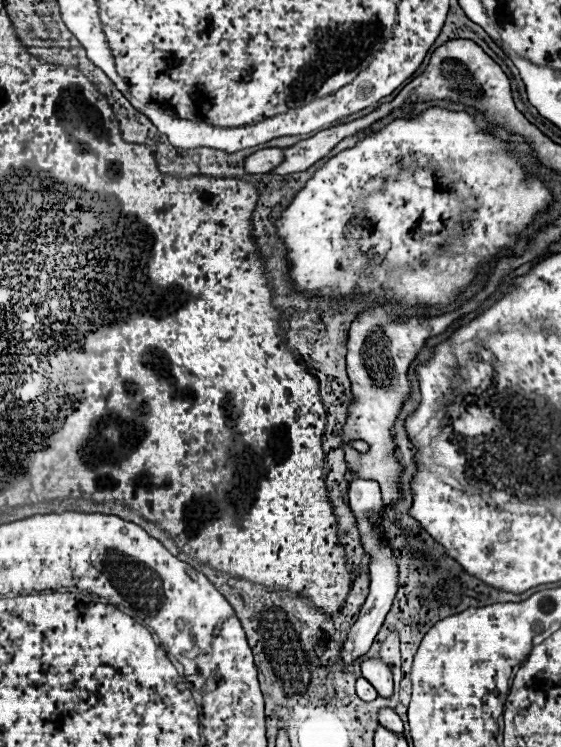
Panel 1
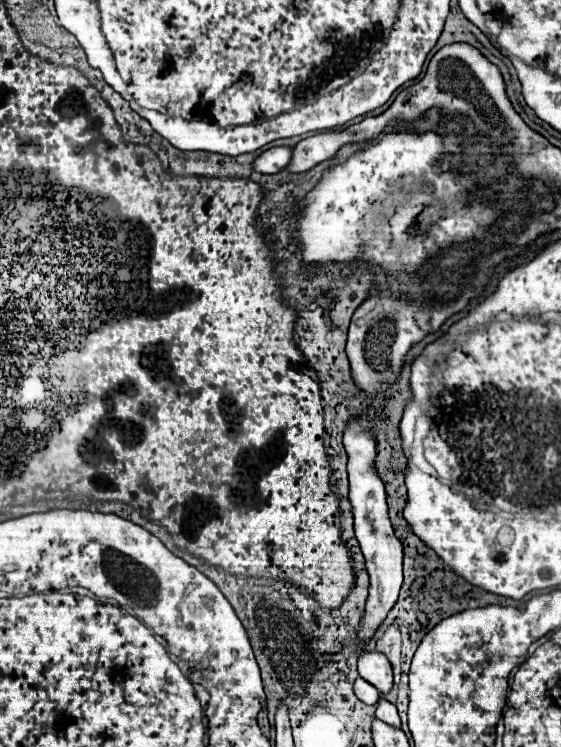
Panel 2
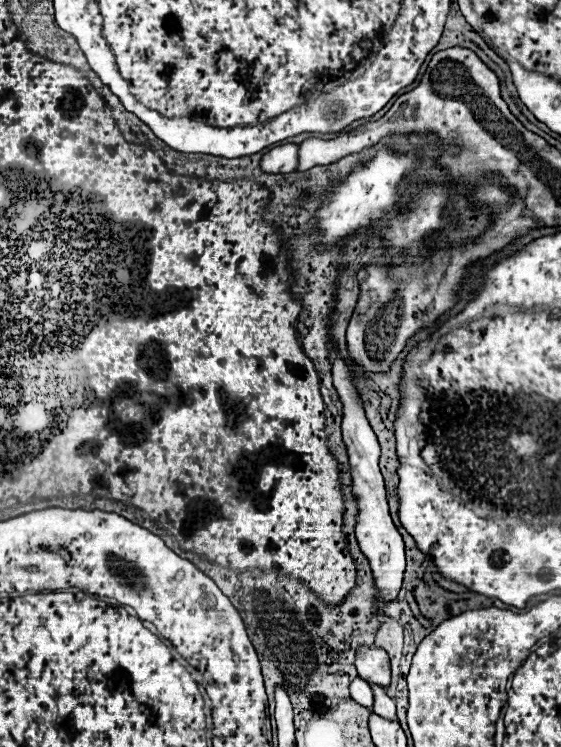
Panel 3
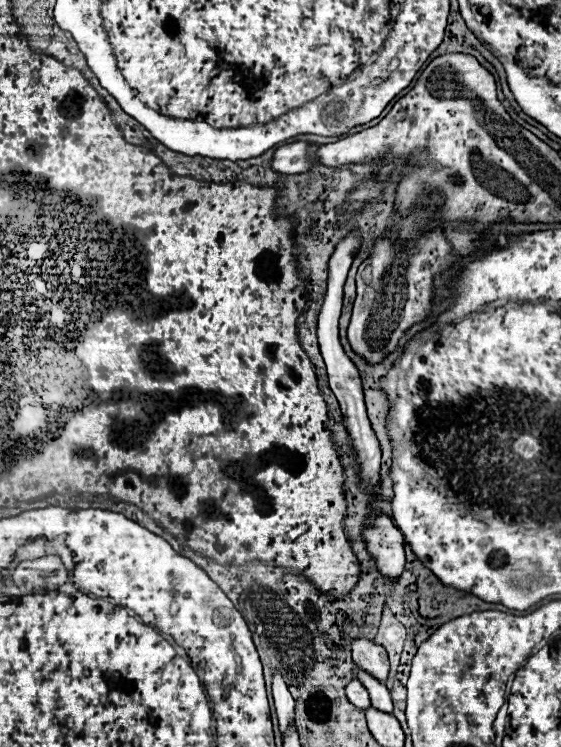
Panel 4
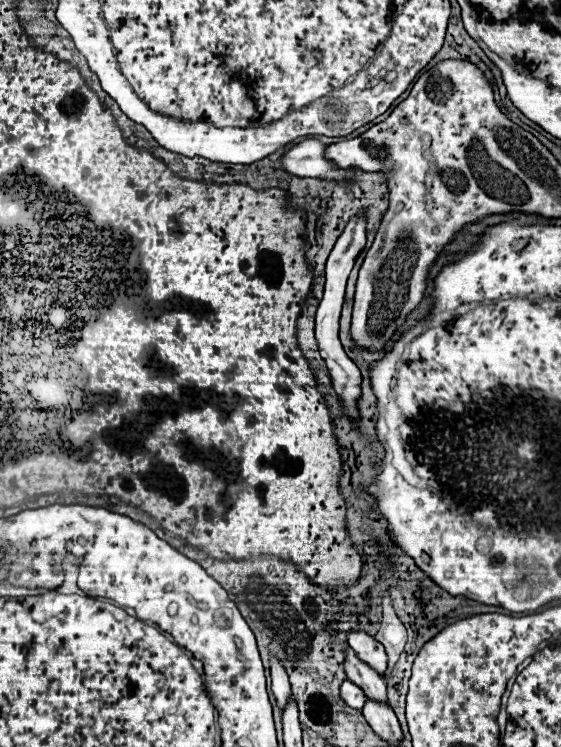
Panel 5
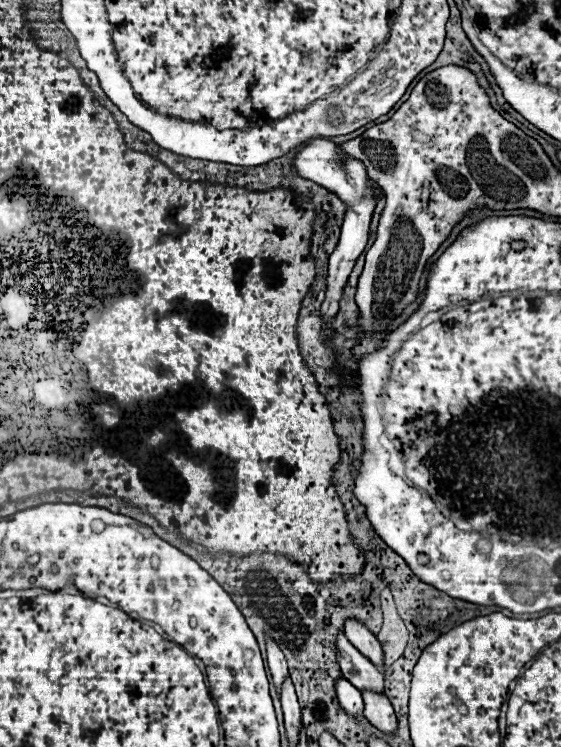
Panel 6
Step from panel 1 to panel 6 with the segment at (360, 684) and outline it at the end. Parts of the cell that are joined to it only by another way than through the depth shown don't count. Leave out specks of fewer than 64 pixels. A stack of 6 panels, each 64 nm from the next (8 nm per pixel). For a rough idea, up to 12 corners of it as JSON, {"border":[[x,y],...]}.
{"border":[[344,678],[336,696],[348,714],[362,714],[362,692]]}

